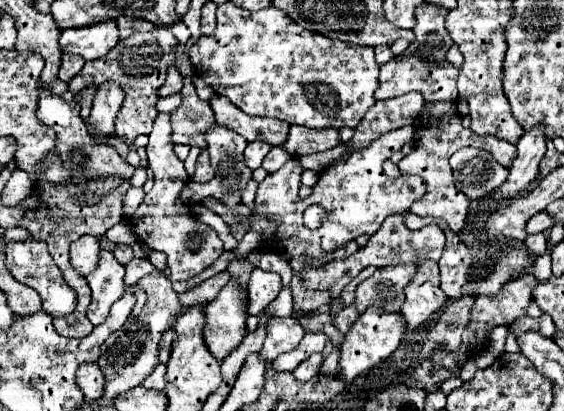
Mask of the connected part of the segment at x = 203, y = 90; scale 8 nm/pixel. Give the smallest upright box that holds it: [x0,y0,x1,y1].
[193,76,215,100]

